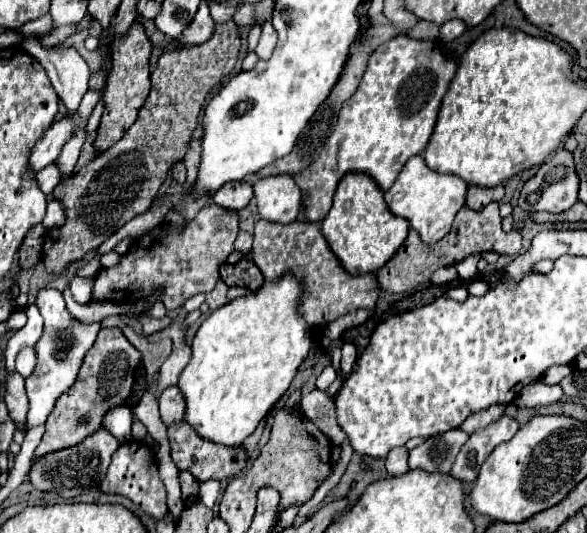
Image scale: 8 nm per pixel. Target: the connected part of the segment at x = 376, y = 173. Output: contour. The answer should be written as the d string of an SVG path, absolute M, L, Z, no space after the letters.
M397 36L385 44L381 44L371 60L369 66L363 74L363 80L357 88L357 92L343 104L339 112L337 126L329 140L325 142L319 158L305 168L305 172L299 172L295 178L297 186L303 192L303 210L305 218L309 222L323 222L331 208L331 200L335 194L335 188L339 180L349 174L349 172L363 172L375 180L375 184L385 192L393 186L395 178L399 176L401 168L411 156L417 156L425 150L431 132L435 128L439 104L449 88L449 82L457 70L457 62L447 60L441 52L441 48L435 42L425 42L425 40L415 40L409 36Z

